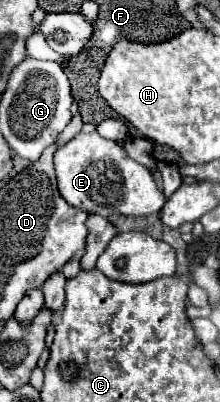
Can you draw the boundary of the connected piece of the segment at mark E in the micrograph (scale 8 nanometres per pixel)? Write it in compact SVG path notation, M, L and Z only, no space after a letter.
M78 133L54 153L54 167L58 191L66 203L102 217L112 215L152 215L160 213L166 203L164 191L158 189L150 169L128 157L124 147L116 141L104 139L98 133Z

